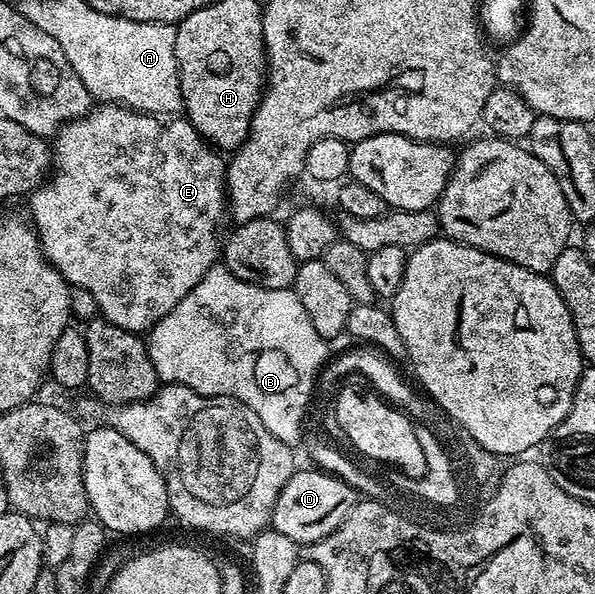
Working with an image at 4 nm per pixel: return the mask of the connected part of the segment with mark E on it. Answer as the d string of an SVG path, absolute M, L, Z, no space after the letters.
M100 102L92 106L86 115L69 120L55 132L51 165L49 178L42 187L35 188L29 195L29 219L39 237L39 246L43 249L44 257L63 274L63 278L72 288L89 289L89 293L97 297L99 315L113 325L126 331L146 332L166 317L195 288L197 281L201 281L201 277L210 267L216 266L221 255L221 235L219 239L218 231L223 223L223 215L225 219L227 207L227 168L224 156L214 146L208 145L202 135L195 132L195 126L186 117L148 115L146 111L133 111L117 103Z

